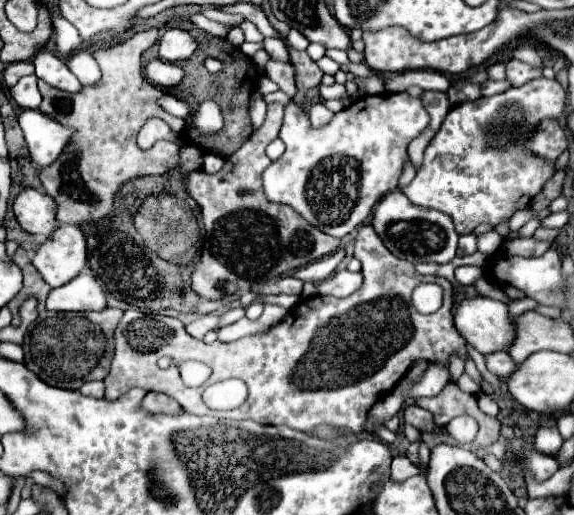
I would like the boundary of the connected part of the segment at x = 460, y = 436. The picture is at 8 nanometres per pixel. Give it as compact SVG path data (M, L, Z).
M458 416L454 418L448 426L446 432L458 442L458 444L472 444L472 440L476 438L478 432L478 424L474 418L470 416Z

